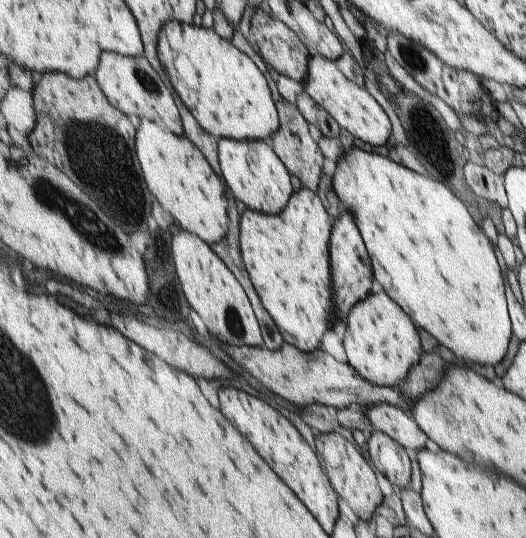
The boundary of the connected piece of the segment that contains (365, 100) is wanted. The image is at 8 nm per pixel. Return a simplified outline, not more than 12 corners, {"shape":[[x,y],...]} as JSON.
{"shape":[[312,56],[303,83],[352,136],[384,147],[386,112],[332,60]]}

